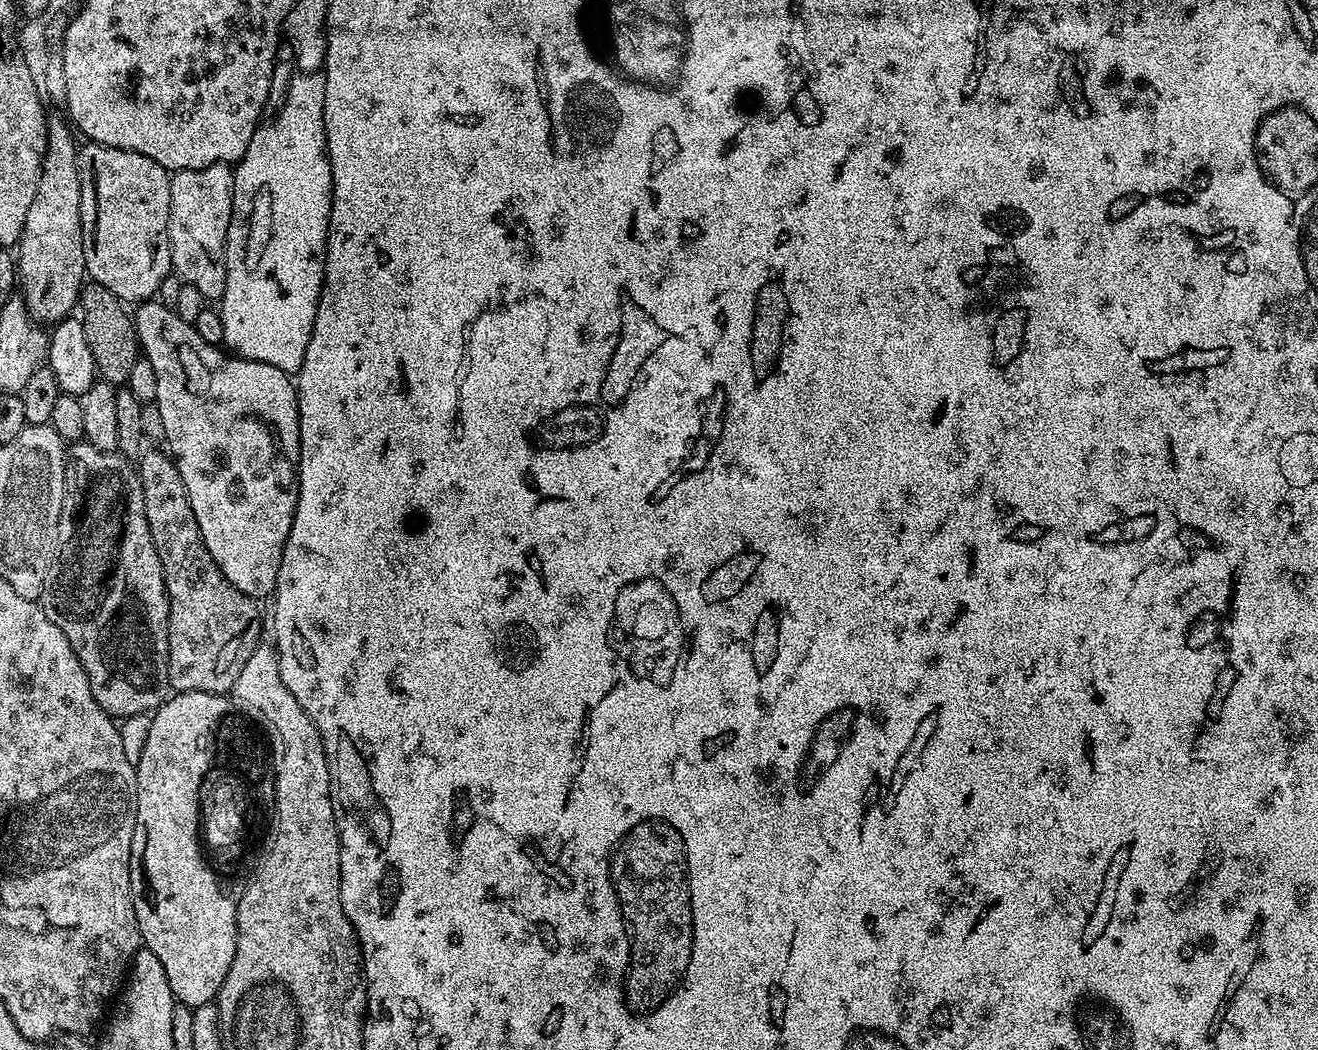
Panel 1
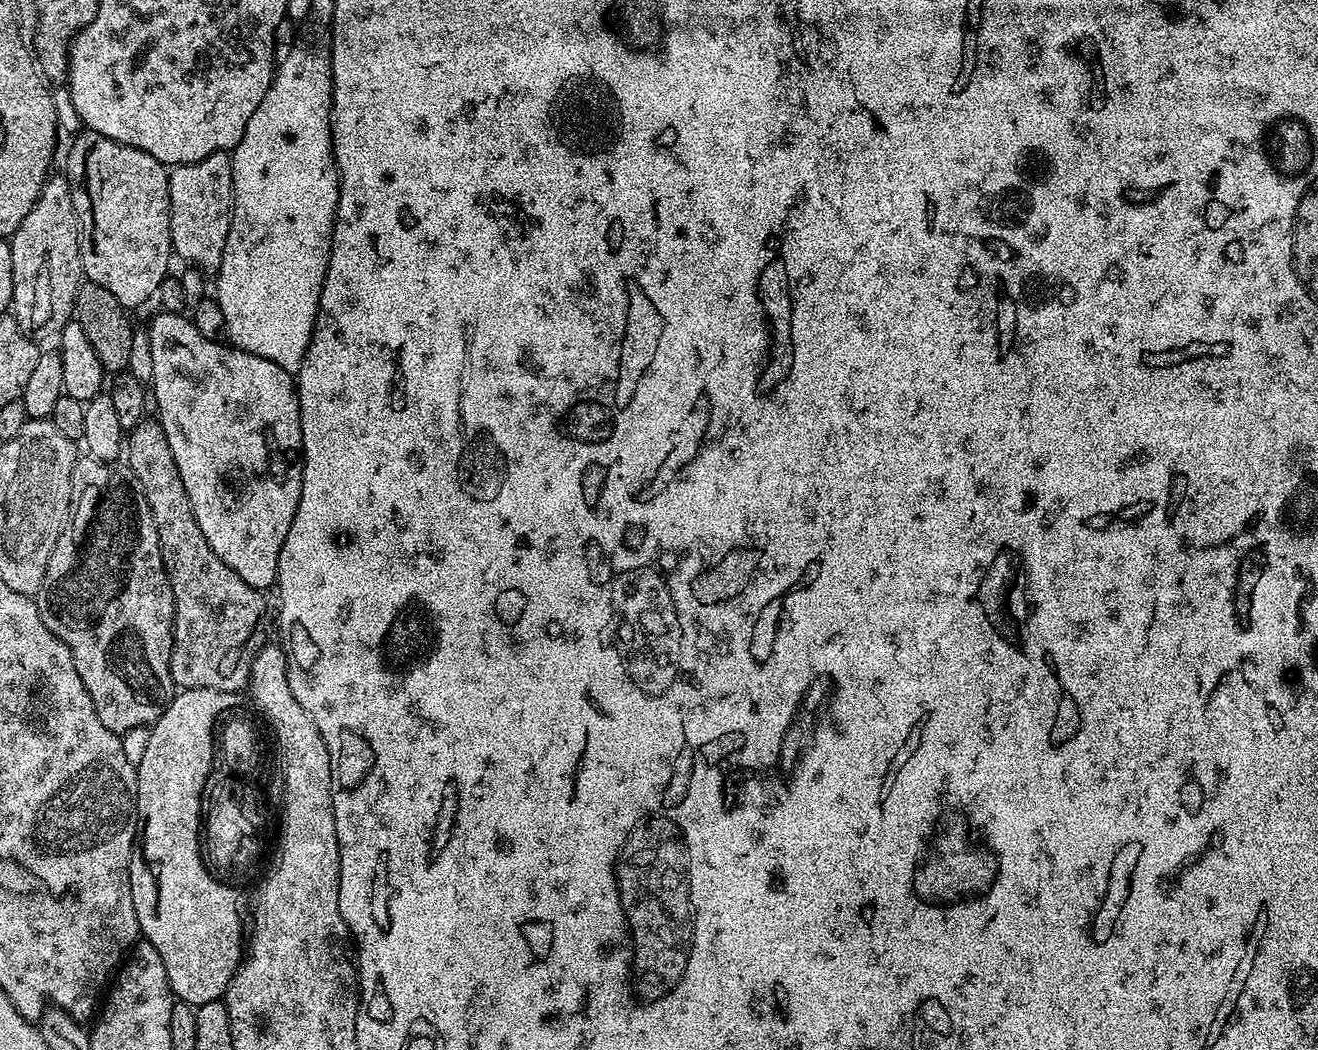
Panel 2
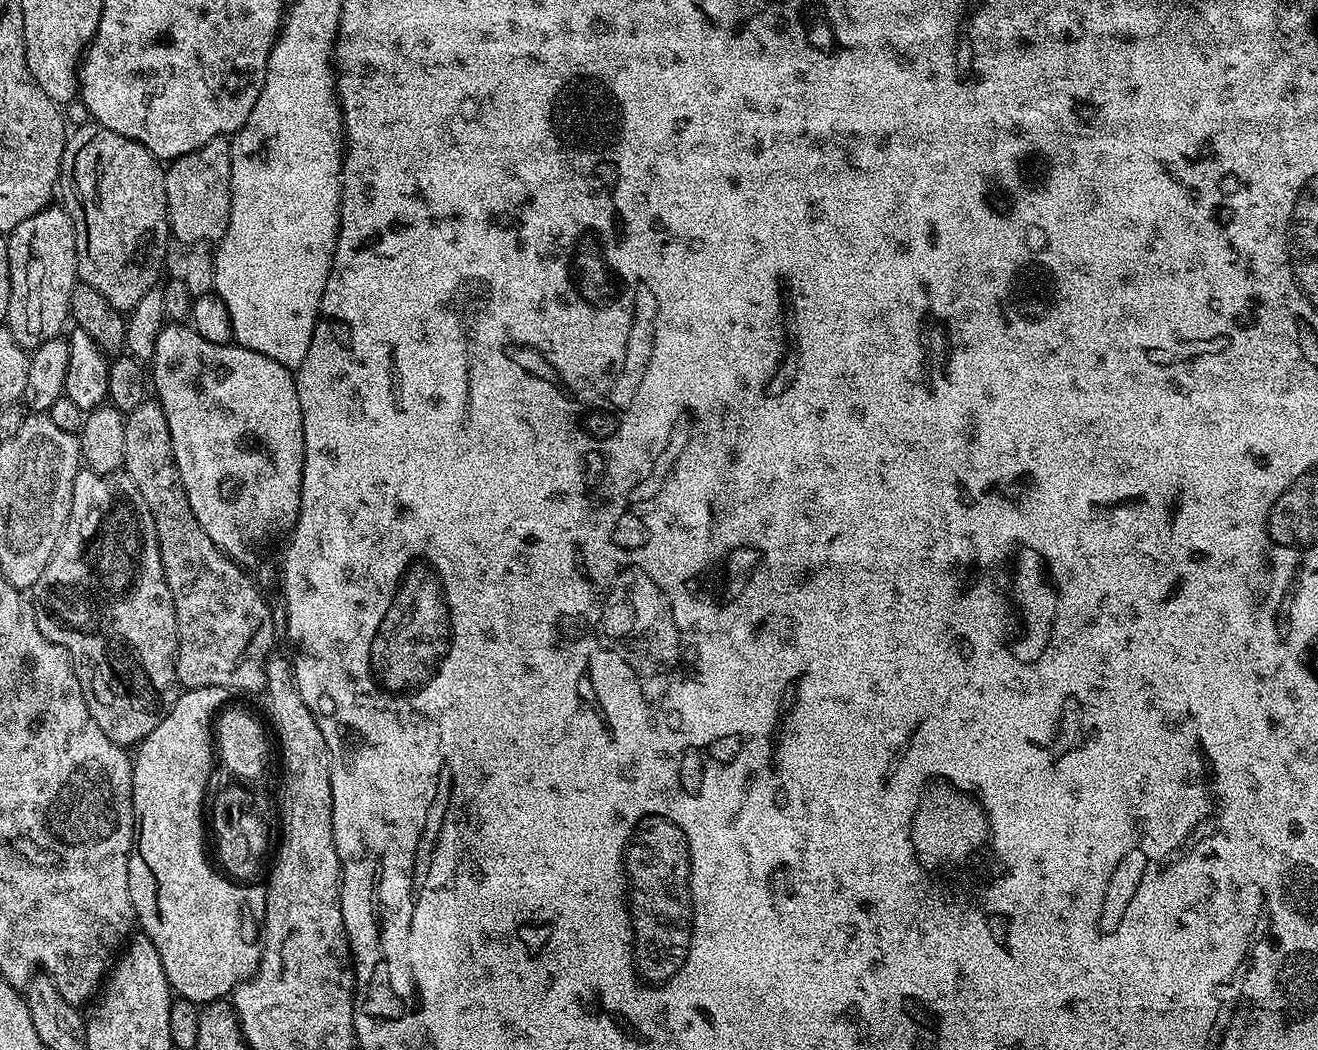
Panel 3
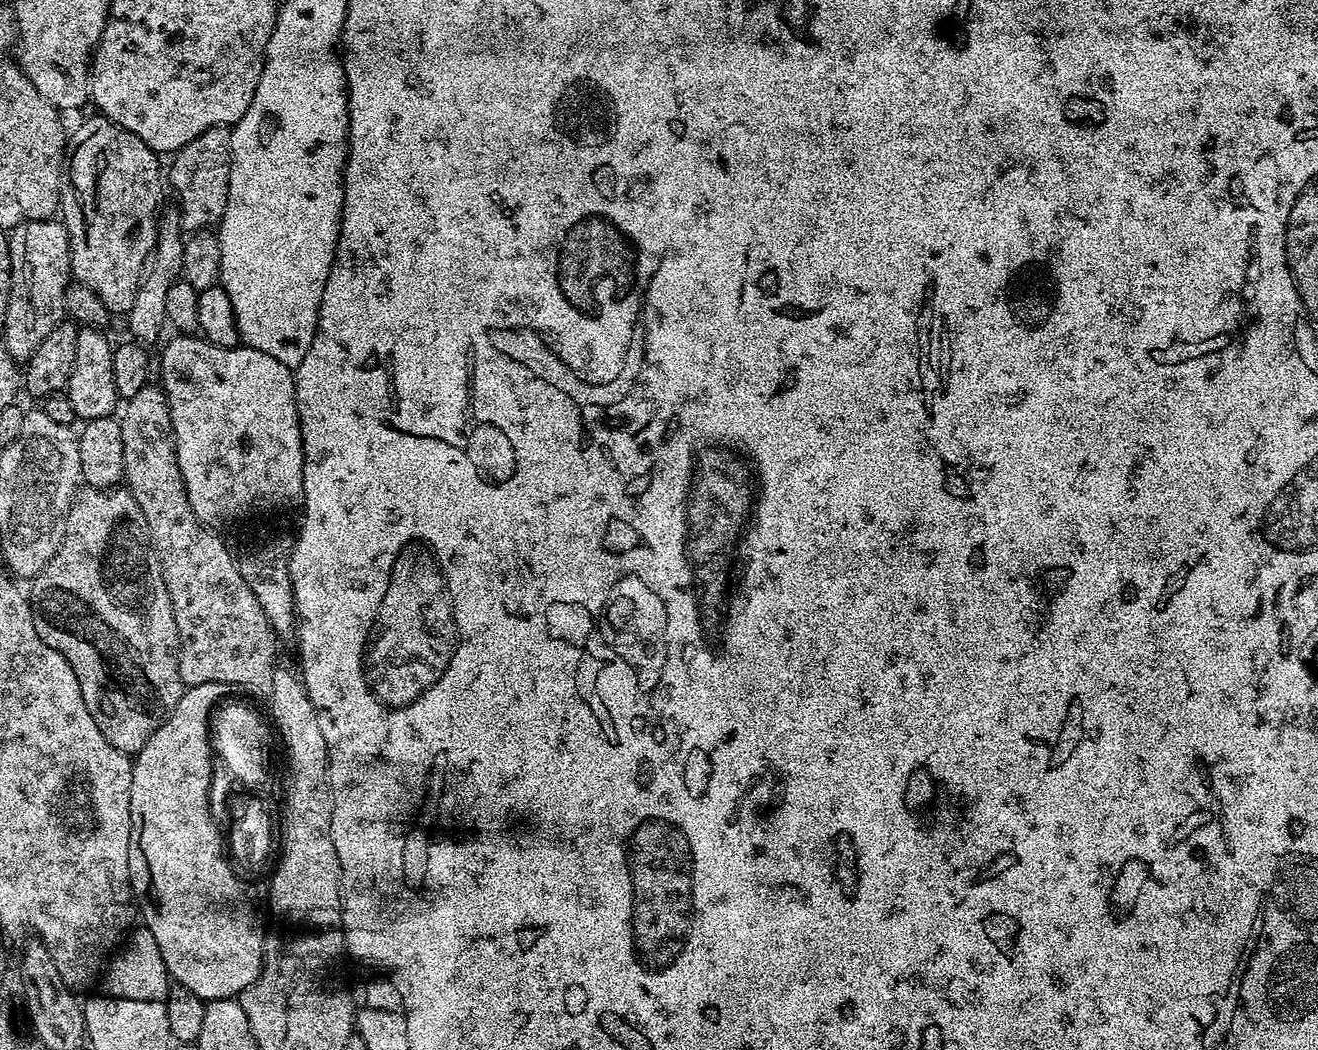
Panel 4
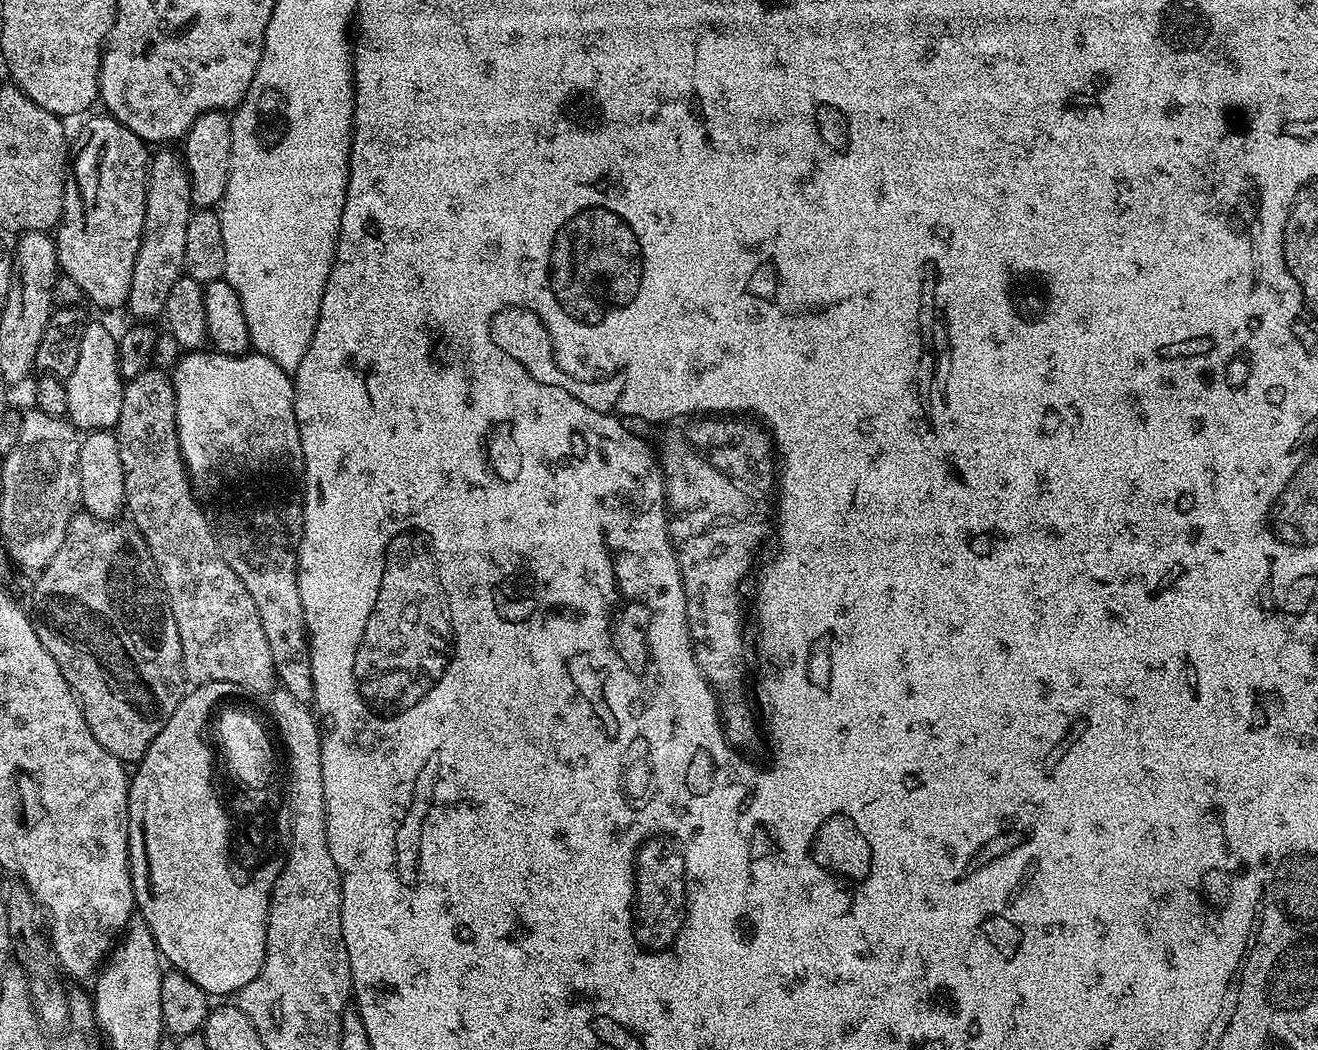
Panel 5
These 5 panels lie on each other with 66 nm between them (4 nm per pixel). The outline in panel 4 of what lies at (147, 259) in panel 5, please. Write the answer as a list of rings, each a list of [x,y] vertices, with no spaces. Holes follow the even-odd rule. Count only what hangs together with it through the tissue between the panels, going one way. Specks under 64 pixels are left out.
[[[165,211],[158,221],[156,229],[156,247],[152,249],[150,263],[144,273],[144,279],[138,286],[138,294],[134,298],[134,306],[126,313],[128,328],[132,331],[131,339],[145,346],[160,336],[160,331],[166,328],[166,294],[172,283],[176,282],[182,273],[182,254],[186,236],[180,227],[180,218],[175,211]]]

